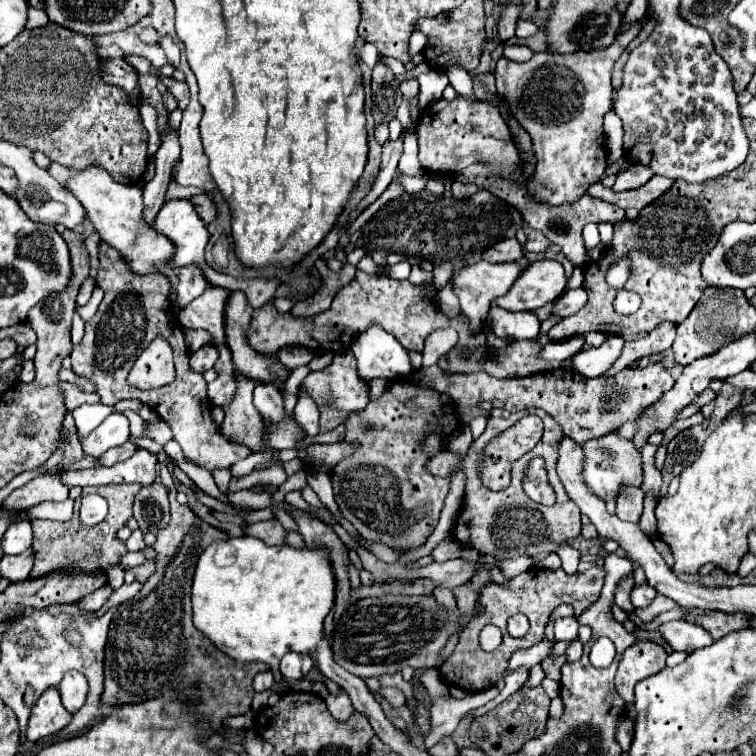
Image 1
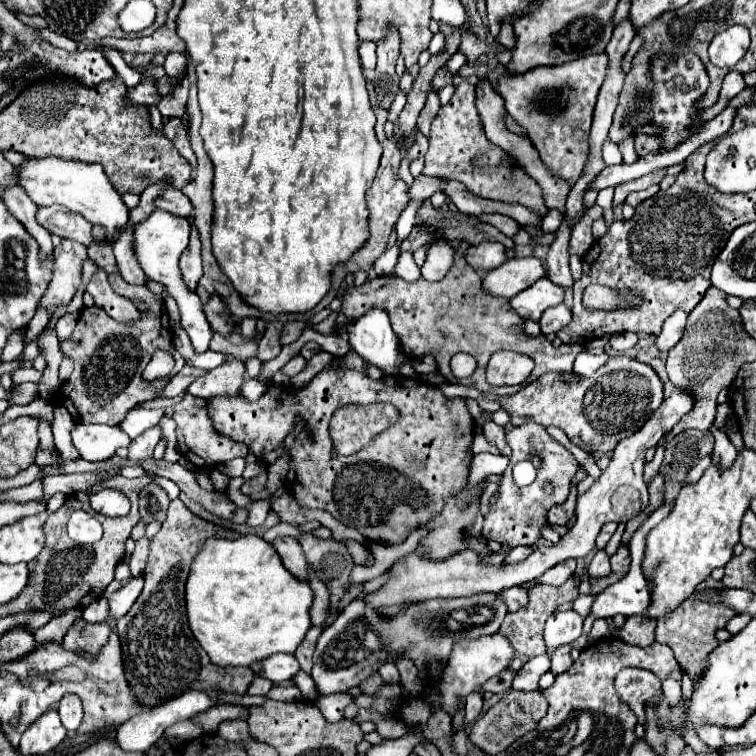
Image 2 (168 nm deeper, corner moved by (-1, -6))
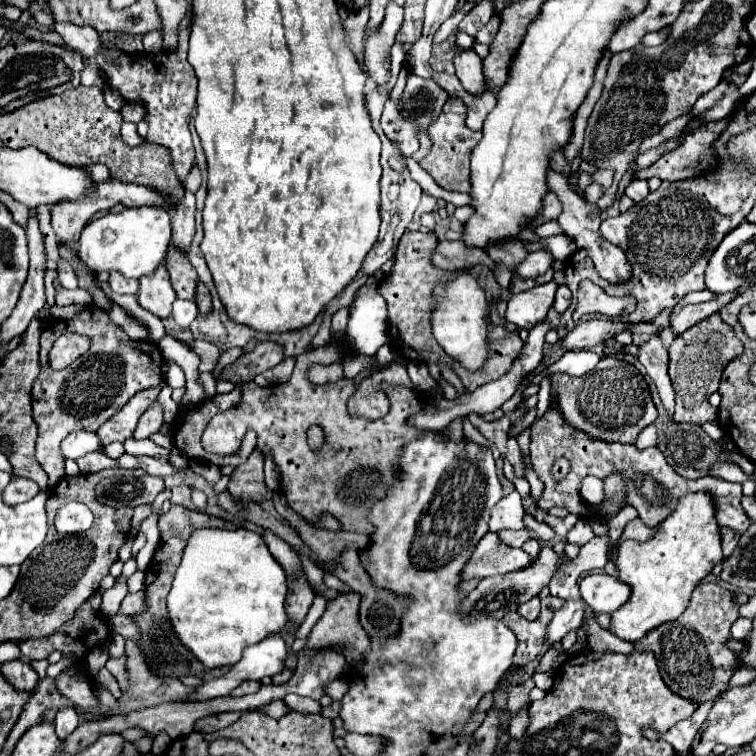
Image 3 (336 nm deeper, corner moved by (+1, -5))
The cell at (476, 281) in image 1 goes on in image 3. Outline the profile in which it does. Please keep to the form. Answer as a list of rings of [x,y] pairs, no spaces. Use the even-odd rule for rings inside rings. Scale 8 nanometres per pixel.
[[[541,249],[541,251],[529,253],[519,265],[515,265],[513,275],[515,277],[523,277],[523,279],[539,277],[551,267],[551,263],[553,263],[553,255],[549,251],[545,251],[545,249]]]

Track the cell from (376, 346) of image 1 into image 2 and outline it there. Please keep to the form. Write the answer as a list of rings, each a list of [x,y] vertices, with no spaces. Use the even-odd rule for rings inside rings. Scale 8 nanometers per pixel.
[[[371,308],[359,320],[351,322],[347,330],[351,350],[385,374],[397,374],[403,364],[403,354],[385,310]]]

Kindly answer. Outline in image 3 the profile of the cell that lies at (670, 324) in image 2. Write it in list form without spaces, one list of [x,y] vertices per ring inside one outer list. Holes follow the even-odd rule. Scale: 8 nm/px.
[[[725,293],[725,295],[717,295],[717,299],[709,301],[709,303],[697,303],[697,305],[685,305],[679,313],[671,313],[669,315],[669,327],[675,335],[687,331],[689,327],[693,327],[697,321],[709,317],[711,313],[719,311],[723,305],[727,305],[737,293]]]

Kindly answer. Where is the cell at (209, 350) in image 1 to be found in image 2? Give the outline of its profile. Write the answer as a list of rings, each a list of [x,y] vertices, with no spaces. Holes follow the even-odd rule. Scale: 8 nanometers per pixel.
[[[183,366],[183,370],[179,372],[179,374],[175,374],[169,382],[167,382],[167,386],[163,388],[163,392],[161,392],[161,398],[175,398],[177,394],[181,394],[181,392],[185,392],[187,388],[189,388],[189,384],[197,378],[197,376],[201,376],[205,370],[197,370],[197,368],[191,368],[191,366]]]

